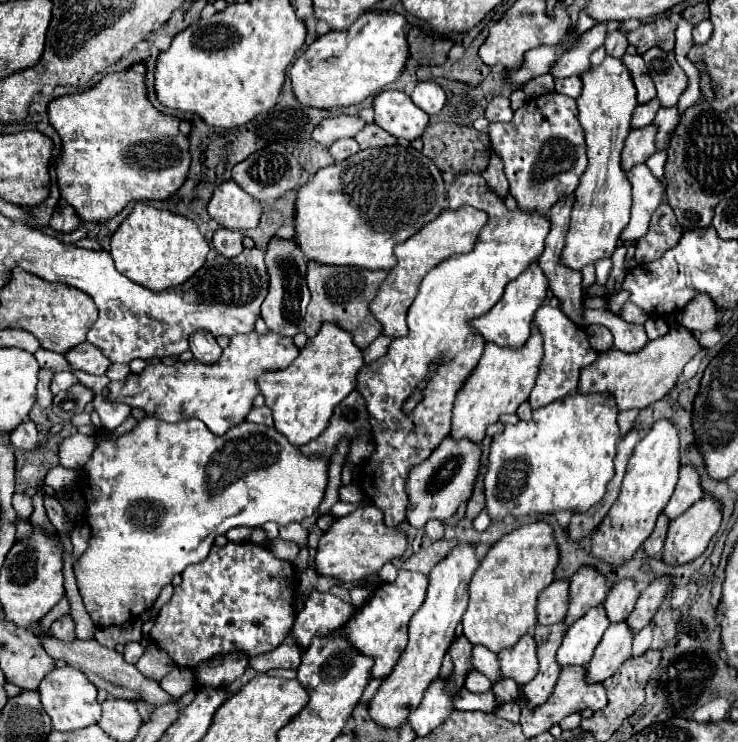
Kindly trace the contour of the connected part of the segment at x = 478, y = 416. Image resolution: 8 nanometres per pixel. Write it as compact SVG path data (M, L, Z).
M532 328L532 334L524 348L510 350L500 348L496 344L486 344L484 354L478 360L472 374L464 380L456 394L456 402L452 408L452 430L450 436L454 440L468 438L470 442L480 444L482 436L486 434L486 426L498 422L500 414L514 414L518 406L528 400L530 390L534 388L534 376L538 372L542 360L542 336L536 328Z

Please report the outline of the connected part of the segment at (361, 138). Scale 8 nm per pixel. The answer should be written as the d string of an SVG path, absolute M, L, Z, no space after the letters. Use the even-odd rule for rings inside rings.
M368 124L368 126L364 126L364 128L362 128L354 138L356 138L356 142L360 144L362 150L366 150L366 148L392 146L392 144L398 142L392 134L384 132L384 130L382 130L380 126L376 126L376 124Z

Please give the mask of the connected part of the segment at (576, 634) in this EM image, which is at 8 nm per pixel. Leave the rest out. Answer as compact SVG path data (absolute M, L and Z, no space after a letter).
M592 608L586 616L576 620L566 634L556 652L556 662L564 666L586 666L592 658L596 644L602 640L602 634L610 626L602 608Z

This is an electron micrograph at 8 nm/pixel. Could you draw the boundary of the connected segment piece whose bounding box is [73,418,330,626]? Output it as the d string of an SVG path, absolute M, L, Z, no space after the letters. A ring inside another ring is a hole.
M144 418L142 422L136 424L134 430L130 430L114 440L100 440L100 444L94 450L90 460L79 471L88 473L81 475L80 478L83 482L80 482L79 488L86 500L86 522L90 526L91 536L87 550L73 566L76 580L78 580L78 588L80 588L80 596L84 600L84 606L88 610L90 618L94 620L96 626L126 624L130 620L136 620L142 612L152 608L160 590L164 586L168 586L176 574L182 574L186 566L204 560L210 552L210 546L214 544L214 538L220 534L226 534L230 528L236 528L236 526L256 528L266 522L276 522L280 526L286 526L290 522L302 522L304 518L310 518L318 510L318 506L324 498L324 492L328 488L328 464L330 464L330 460L326 460L324 456L300 454L300 448L292 446L284 438L284 434L280 434L276 428L266 428L264 424L252 424L252 422L242 422L236 428L228 430L224 436L216 436L198 418L188 418L188 420L176 422L176 424L170 424L170 422L164 422L158 418Z

